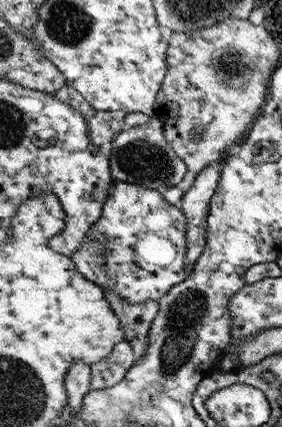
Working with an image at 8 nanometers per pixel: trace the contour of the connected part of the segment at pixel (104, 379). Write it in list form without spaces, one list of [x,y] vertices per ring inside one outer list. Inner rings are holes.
[[[128,340],[121,341],[109,358],[93,363],[91,386],[94,390],[101,390],[122,383],[138,358],[134,346]]]

